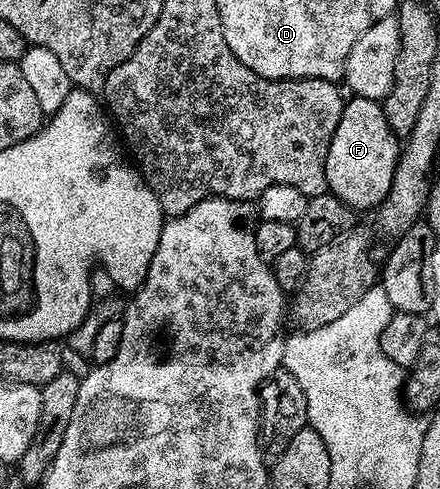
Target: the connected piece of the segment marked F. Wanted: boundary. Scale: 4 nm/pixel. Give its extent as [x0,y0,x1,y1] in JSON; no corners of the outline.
[323,97,401,212]

